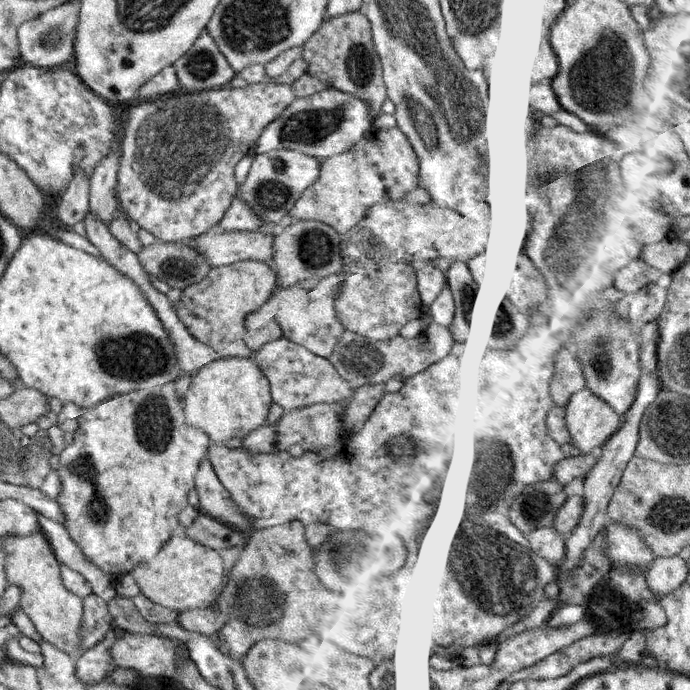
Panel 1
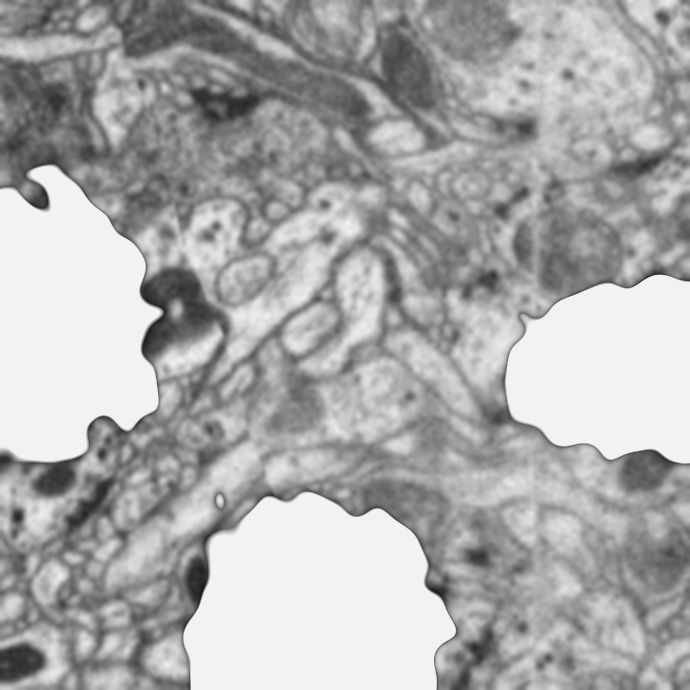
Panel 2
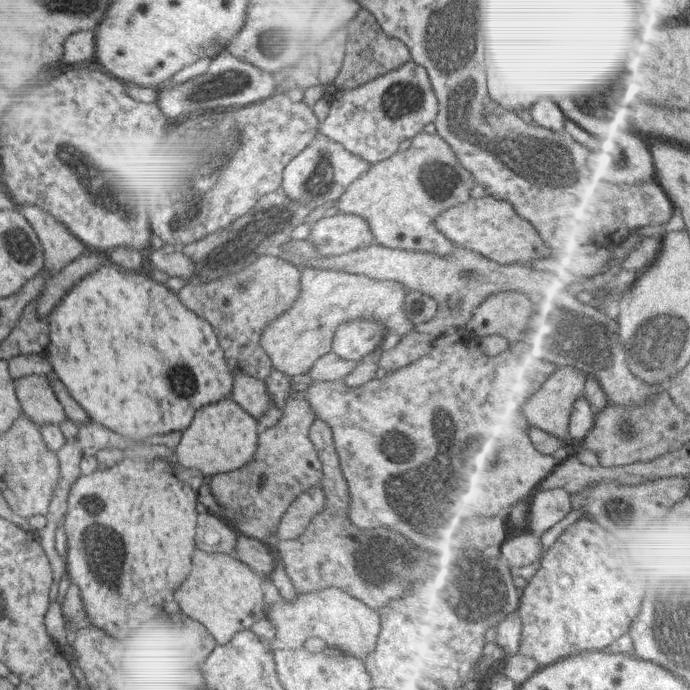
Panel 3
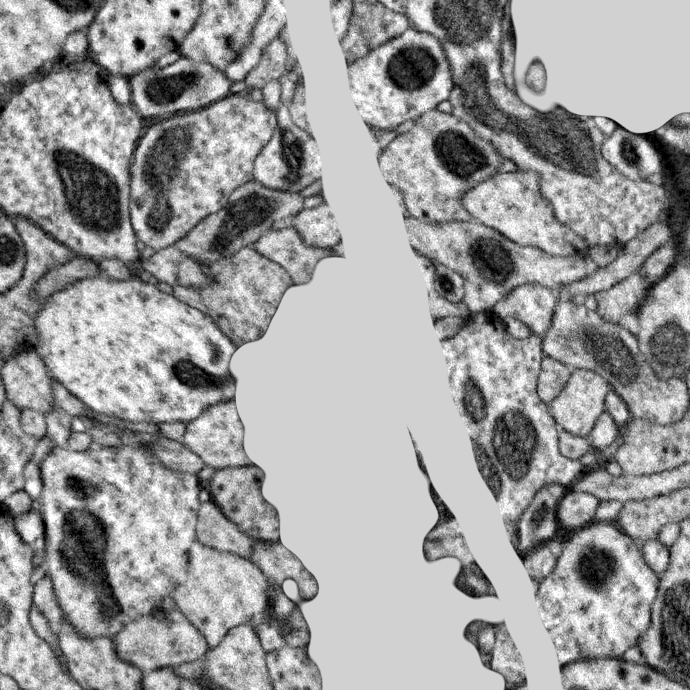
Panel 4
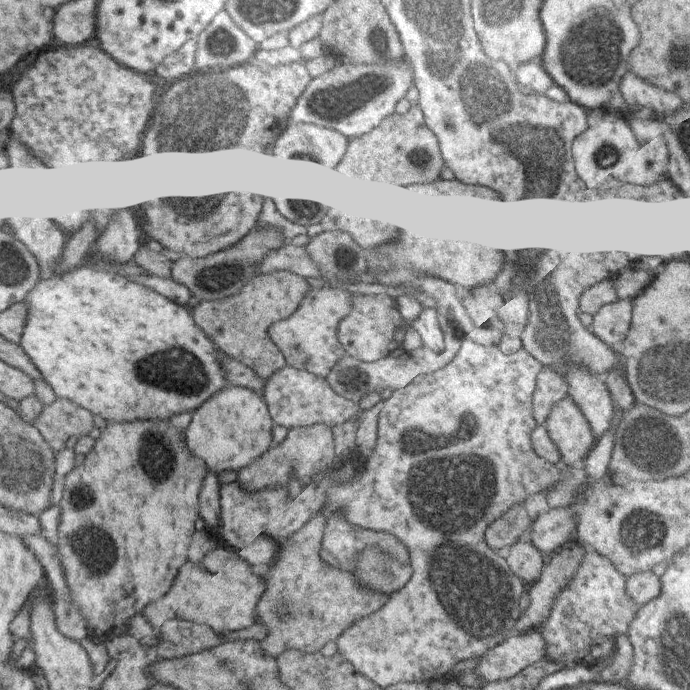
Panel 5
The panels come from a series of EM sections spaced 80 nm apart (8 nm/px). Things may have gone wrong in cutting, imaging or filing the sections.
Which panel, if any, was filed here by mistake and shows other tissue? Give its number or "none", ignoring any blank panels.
2

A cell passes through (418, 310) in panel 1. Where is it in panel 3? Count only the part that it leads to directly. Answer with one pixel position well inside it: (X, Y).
(355, 339)

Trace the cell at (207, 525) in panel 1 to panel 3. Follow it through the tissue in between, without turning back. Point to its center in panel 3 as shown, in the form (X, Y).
(258, 556)

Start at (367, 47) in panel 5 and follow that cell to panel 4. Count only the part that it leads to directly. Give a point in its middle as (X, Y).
(371, 23)

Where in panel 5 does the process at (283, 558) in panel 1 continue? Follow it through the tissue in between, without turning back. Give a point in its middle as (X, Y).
(304, 606)

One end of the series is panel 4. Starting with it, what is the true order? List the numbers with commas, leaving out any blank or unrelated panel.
4, 3, 5, 1

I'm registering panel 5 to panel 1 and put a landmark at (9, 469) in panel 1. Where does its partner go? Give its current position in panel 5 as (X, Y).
(15, 494)

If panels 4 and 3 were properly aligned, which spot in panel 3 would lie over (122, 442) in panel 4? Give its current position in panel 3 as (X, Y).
(129, 462)

